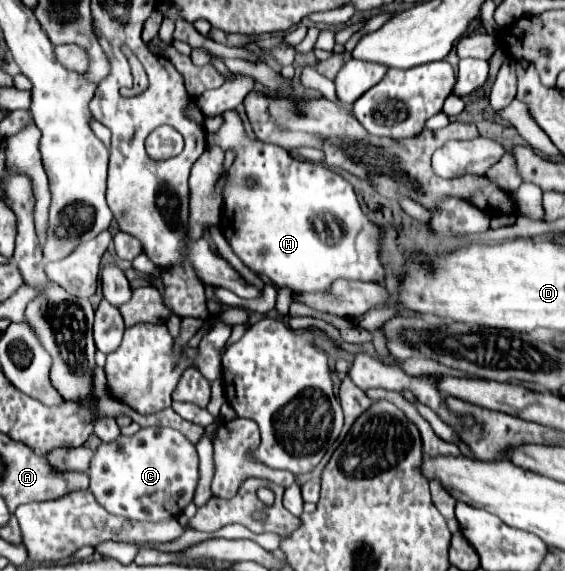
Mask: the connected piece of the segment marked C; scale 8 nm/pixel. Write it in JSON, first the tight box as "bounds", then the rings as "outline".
{"bounds":[90,428,198,522],"outline":[[[140,428],[134,436],[102,442],[90,462],[90,492],[110,514],[138,522],[158,522],[180,516],[198,486],[198,452],[174,428]]]}

